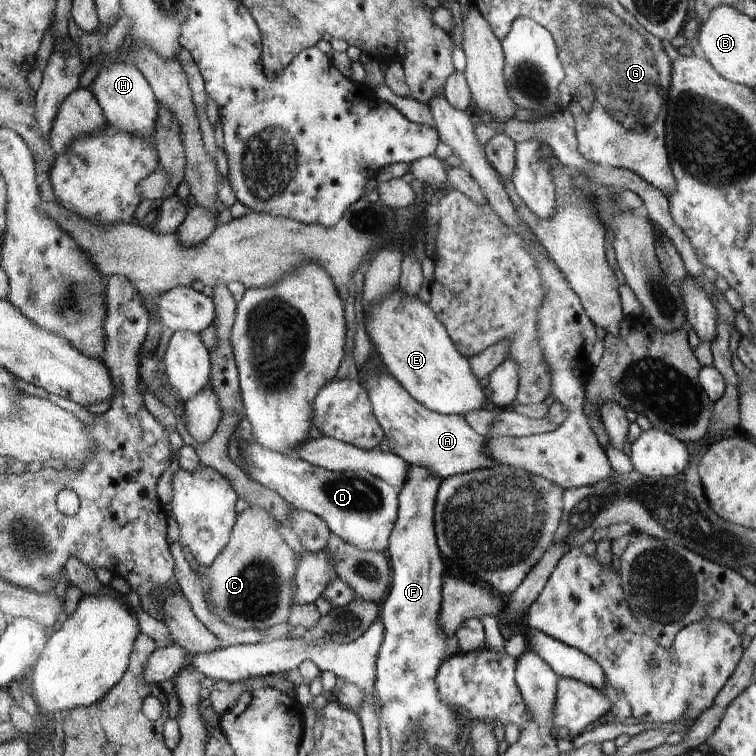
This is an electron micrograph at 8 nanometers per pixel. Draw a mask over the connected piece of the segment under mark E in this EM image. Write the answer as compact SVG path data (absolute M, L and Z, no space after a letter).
M396 289L369 310L365 331L384 368L430 410L464 417L472 410L491 407L469 360L456 350L434 311L416 295Z

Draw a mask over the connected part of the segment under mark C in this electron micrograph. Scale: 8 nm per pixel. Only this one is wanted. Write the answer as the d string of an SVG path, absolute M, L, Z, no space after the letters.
M249 506L237 514L226 546L204 571L210 578L209 600L226 626L267 629L290 620L292 578L299 562L278 532L279 525L261 506Z

